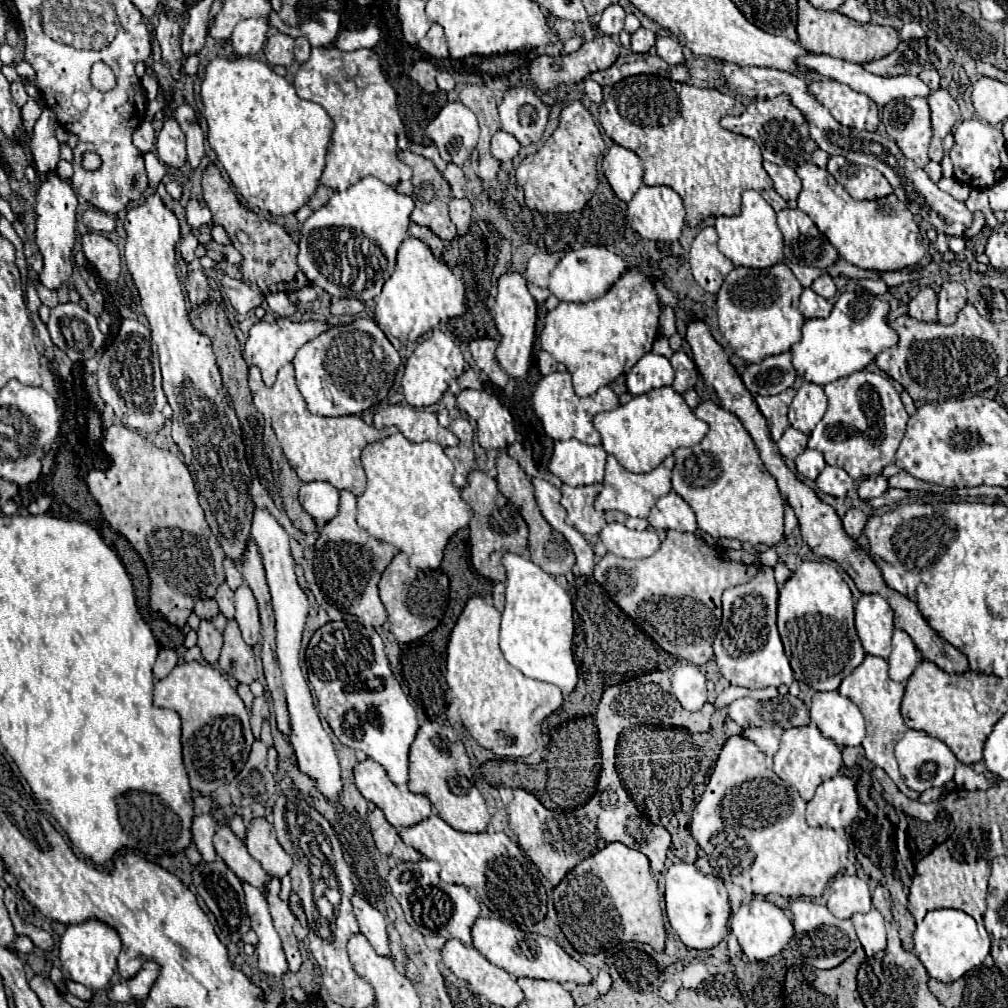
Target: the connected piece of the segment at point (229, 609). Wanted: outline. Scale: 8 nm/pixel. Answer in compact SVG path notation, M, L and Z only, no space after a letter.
M221 583L221 585L219 585L219 591L215 593L215 601L219 603L219 611L221 611L227 619L233 619L233 615L235 615L235 607L233 607L233 591L229 589L227 583Z

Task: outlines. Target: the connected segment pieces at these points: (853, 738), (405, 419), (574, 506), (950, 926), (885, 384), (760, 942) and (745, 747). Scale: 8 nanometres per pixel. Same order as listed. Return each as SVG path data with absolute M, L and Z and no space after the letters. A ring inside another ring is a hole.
M839 691L815 693L811 701L811 721L819 727L823 737L835 741L839 747L859 747L865 737L865 719L859 707L839 695Z
M409 404L389 405L375 413L375 427L383 429L395 425L409 441L435 441L441 447L457 445L459 439L445 427L439 425L437 415L427 409L415 409Z
M603 482L597 485L587 485L587 487L561 487L561 505L567 512L566 522L573 526L583 535L597 535L597 529L589 527L602 526L601 531L609 523L623 523L629 529L647 529L649 523L644 518L632 518L618 511L608 511L599 513L594 508L595 497L601 491ZM593 531L593 533L591 533Z
M955 909L929 911L915 929L915 955L919 957L919 961L925 965L927 973L933 979L943 983L953 983L959 977L963 977L969 969L979 967L983 963L983 959L989 955L987 940L991 938L985 929L984 921L983 927L979 929L977 921L975 923L975 919L963 911Z
M859 371L827 383L825 395L829 407L809 435L809 449L821 451L829 465L845 469L855 481L879 475L885 465L895 463L895 451L905 435L909 415L889 379L877 373Z
M751 899L749 903L743 903L739 911L731 915L729 927L749 961L765 961L769 957L775 957L793 939L791 919L787 919L787 915L767 899Z
M743 735L729 737L715 769L709 777L707 789L693 811L691 833L699 847L707 853L711 867L723 881L741 885L751 895L779 893L783 897L813 897L819 899L827 883L841 869L839 835L829 827L809 827L805 821L805 801L797 791L783 785L771 767L771 759Z

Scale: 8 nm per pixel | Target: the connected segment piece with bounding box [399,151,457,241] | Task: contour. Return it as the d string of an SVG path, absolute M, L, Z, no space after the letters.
M399 151L399 159L413 169L413 187L415 187L413 201L415 201L415 211L411 213L411 219L417 225L429 227L437 237L441 237L445 241L451 241L457 233L455 233L455 225L449 219L449 195L451 195L449 183L435 169L435 165L429 159L421 157L421 155L415 155L411 151Z

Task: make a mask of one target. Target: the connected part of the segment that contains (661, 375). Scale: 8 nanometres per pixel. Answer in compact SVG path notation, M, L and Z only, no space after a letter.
M647 353L643 355L637 365L627 375L627 389L631 395L643 395L651 389L671 385L675 377L675 371L667 357Z

